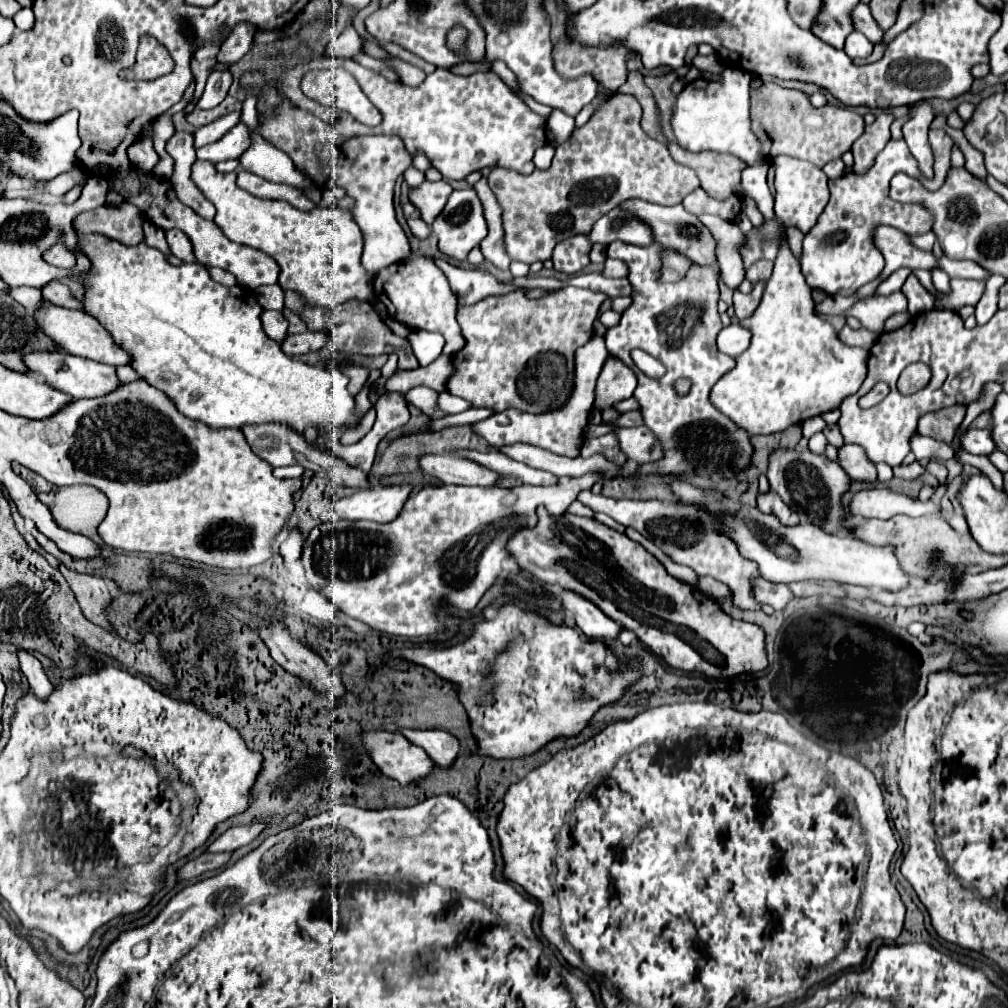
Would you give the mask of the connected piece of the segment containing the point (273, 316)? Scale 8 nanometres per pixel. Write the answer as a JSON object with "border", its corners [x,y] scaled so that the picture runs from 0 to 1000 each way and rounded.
{"border":[[[260,309],[258,316],[260,316],[262,330],[268,336],[274,336],[278,340],[284,332],[284,326],[286,326],[286,318],[282,316],[282,313],[278,309]]]}

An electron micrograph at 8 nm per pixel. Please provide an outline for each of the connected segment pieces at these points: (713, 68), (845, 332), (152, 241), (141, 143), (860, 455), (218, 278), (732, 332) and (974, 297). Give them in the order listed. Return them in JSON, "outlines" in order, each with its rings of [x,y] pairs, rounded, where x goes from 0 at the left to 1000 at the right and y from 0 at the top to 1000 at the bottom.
{"outlines":[[[[690,55],[688,61],[687,61],[688,66],[696,68],[696,70],[704,70],[704,72],[716,72],[718,70],[718,64],[714,63],[714,59],[710,55],[702,55],[702,57],[696,57],[696,55]]],[[[841,322],[833,328],[833,336],[837,336],[837,340],[841,340],[841,342],[851,342],[851,344],[857,344],[857,346],[863,346],[865,342],[867,342],[867,338],[871,336],[871,332],[869,330],[865,330],[865,328],[861,328],[861,326],[851,326],[851,328],[847,328],[847,326],[843,326]]],[[[147,217],[143,219],[143,241],[147,241],[149,245],[155,245],[159,249],[163,249],[165,253],[169,253],[167,241],[163,237],[163,229],[151,221],[147,221]]],[[[137,138],[127,146],[127,158],[135,168],[151,170],[151,166],[157,162],[157,154],[151,146],[151,138]]],[[[837,441],[831,447],[833,461],[841,469],[843,475],[847,477],[859,477],[859,479],[869,479],[869,463],[867,459],[861,459],[857,445],[849,441]]],[[[205,265],[210,277],[216,281],[220,281],[224,285],[234,285],[236,283],[236,277],[226,269],[214,265]]],[[[726,320],[722,324],[718,324],[712,330],[712,346],[724,354],[734,352],[742,342],[744,342],[744,328],[738,326],[732,320]]],[[[944,277],[942,279],[944,289],[940,293],[935,293],[929,299],[929,305],[933,307],[950,307],[954,303],[968,303],[978,287],[978,277]]]]}

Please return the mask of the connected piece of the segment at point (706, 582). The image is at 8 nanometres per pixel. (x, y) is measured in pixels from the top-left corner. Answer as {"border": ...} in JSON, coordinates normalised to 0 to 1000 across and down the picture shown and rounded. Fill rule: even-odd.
{"border":[[[694,572],[694,578],[692,578],[692,584],[696,584],[700,590],[704,592],[714,592],[714,590],[724,590],[722,582],[718,582],[714,576],[706,574],[706,572]]]}

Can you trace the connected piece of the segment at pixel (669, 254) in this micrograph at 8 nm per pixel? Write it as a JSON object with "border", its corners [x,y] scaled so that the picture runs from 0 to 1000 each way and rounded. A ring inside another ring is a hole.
{"border":[[[659,245],[659,249],[655,249],[657,255],[657,265],[655,265],[655,279],[657,281],[671,281],[675,279],[683,267],[688,263],[688,259],[681,253],[677,253],[675,249],[667,247],[667,245]]]}

